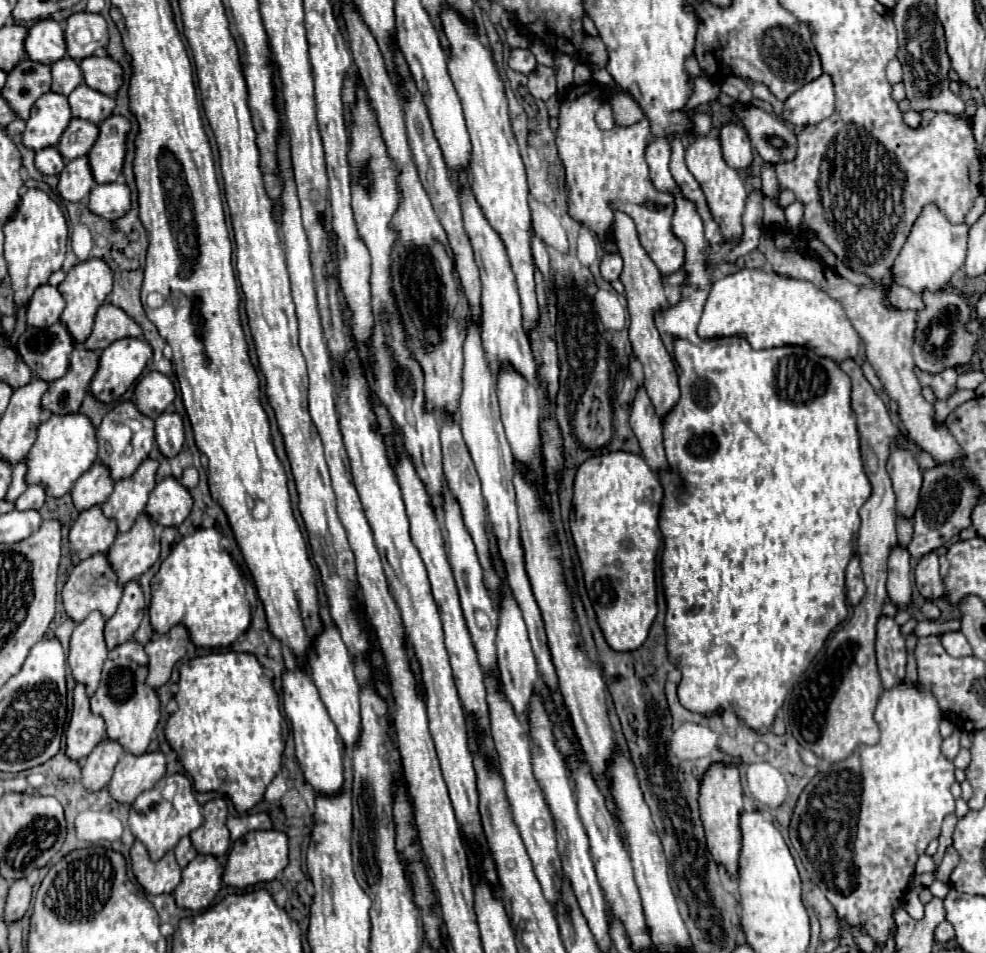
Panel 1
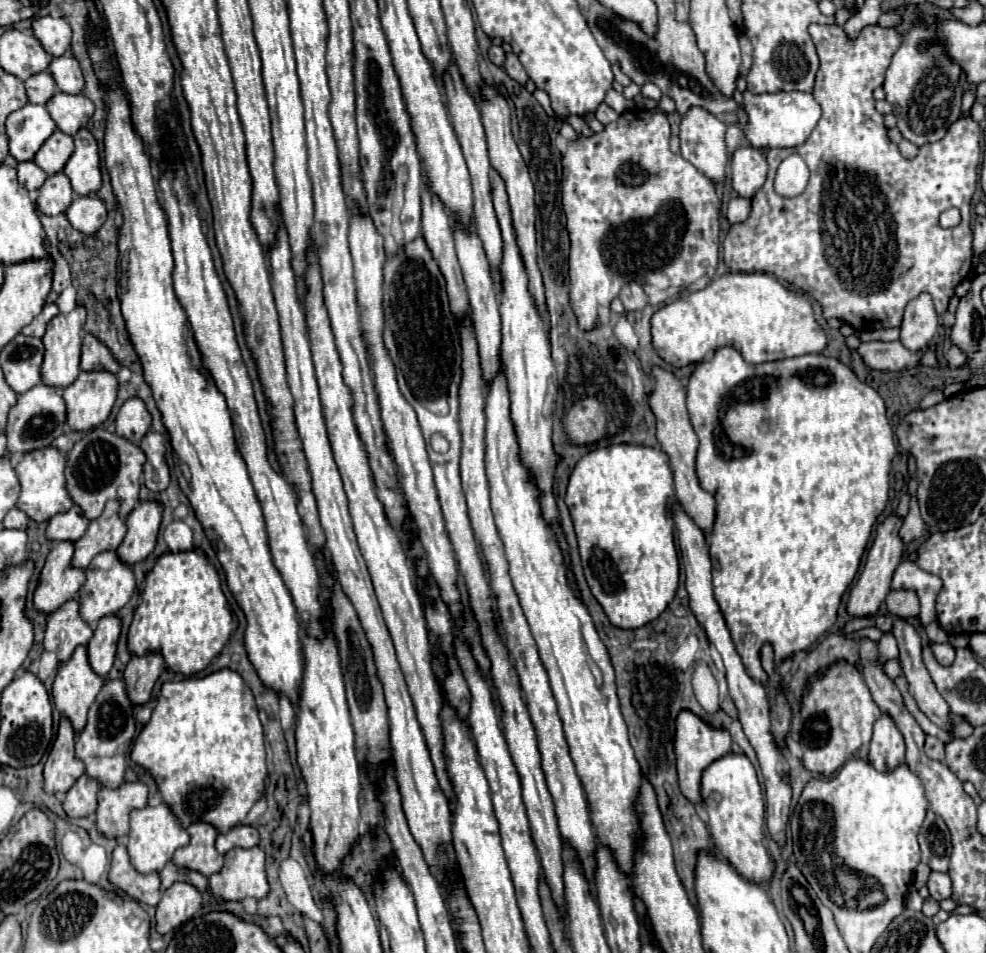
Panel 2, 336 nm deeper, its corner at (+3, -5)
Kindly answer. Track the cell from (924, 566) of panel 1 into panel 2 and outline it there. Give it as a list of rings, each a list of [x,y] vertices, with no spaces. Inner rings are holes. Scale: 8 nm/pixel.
[[[904,560],[892,578],[892,590],[914,590],[918,592],[920,598],[920,626],[928,626],[930,622],[936,620],[936,594],[942,588],[942,580],[938,576],[932,576],[928,572],[924,572],[922,568],[918,568],[914,562]]]

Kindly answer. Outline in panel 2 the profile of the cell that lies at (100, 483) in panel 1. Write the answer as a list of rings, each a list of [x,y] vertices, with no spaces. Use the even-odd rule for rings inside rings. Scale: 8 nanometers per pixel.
[[[72,506],[68,512],[50,518],[46,528],[46,538],[60,542],[76,542],[78,538],[84,536],[86,528],[88,528],[88,520],[80,512],[80,508]]]

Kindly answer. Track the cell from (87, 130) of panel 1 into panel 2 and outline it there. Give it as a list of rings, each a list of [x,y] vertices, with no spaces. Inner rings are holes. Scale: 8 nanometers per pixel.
[[[54,130],[52,136],[42,144],[40,152],[36,152],[34,162],[46,174],[56,174],[66,166],[66,162],[72,156],[72,152],[74,152],[72,136],[60,132],[60,130]]]

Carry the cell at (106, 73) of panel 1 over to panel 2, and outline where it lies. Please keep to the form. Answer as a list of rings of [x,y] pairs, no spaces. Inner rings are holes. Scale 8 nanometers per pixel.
[[[64,54],[50,60],[50,74],[56,86],[66,94],[80,94],[84,88],[84,78],[80,72],[80,64],[72,54]]]

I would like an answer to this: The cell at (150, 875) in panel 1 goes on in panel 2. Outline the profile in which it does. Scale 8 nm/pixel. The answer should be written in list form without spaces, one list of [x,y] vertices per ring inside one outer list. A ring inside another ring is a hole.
[[[118,844],[112,852],[112,864],[108,870],[108,880],[110,880],[110,884],[124,890],[130,898],[134,898],[142,904],[156,906],[160,902],[162,892],[160,892],[158,872],[152,872],[152,874],[136,872],[134,866],[130,864],[130,858],[128,858],[124,844]]]

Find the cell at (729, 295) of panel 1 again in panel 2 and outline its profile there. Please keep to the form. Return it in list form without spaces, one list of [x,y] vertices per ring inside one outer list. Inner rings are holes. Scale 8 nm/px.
[[[728,272],[714,278],[704,290],[662,306],[650,326],[654,350],[676,368],[702,362],[722,346],[736,348],[750,364],[816,354],[826,346],[810,300],[786,290],[774,276],[756,272]]]

